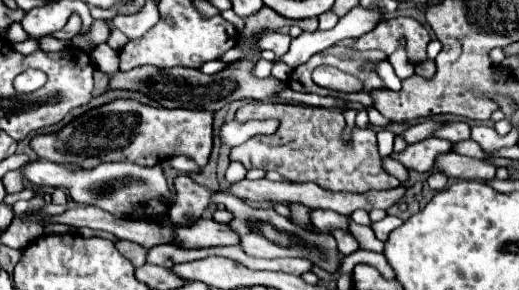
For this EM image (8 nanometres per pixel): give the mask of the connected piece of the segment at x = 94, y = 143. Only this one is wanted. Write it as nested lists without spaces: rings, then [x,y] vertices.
[[[114,99],[94,107],[92,119],[82,115],[56,133],[32,137],[30,147],[44,161],[76,169],[94,169],[96,165],[110,161],[128,161],[150,167],[176,155],[186,155],[198,167],[204,167],[212,149],[212,113],[150,107],[136,99]]]

